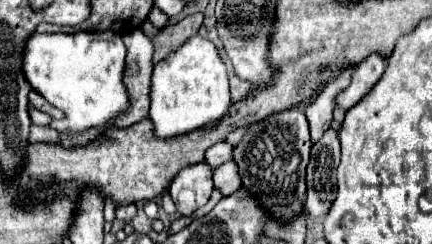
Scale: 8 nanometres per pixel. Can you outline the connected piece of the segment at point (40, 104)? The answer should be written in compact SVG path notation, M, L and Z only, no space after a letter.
M32 90L32 92L30 92L30 104L32 104L36 110L46 112L46 114L54 114L54 112L56 112L56 110L54 110L54 106L50 106L50 104L42 98L42 94L38 94L36 90Z

